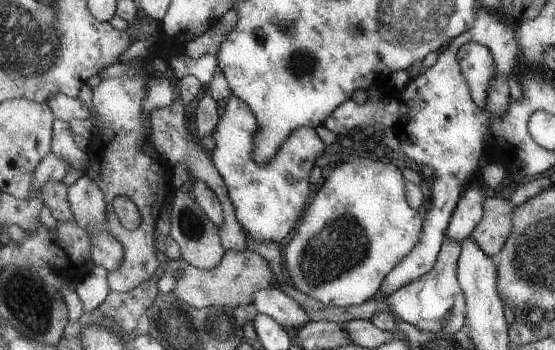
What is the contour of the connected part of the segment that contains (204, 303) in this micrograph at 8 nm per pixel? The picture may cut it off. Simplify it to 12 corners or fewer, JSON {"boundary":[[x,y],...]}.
{"boundary":[[226,249],[186,267],[173,291],[196,309],[246,307],[270,288],[262,255]]}

